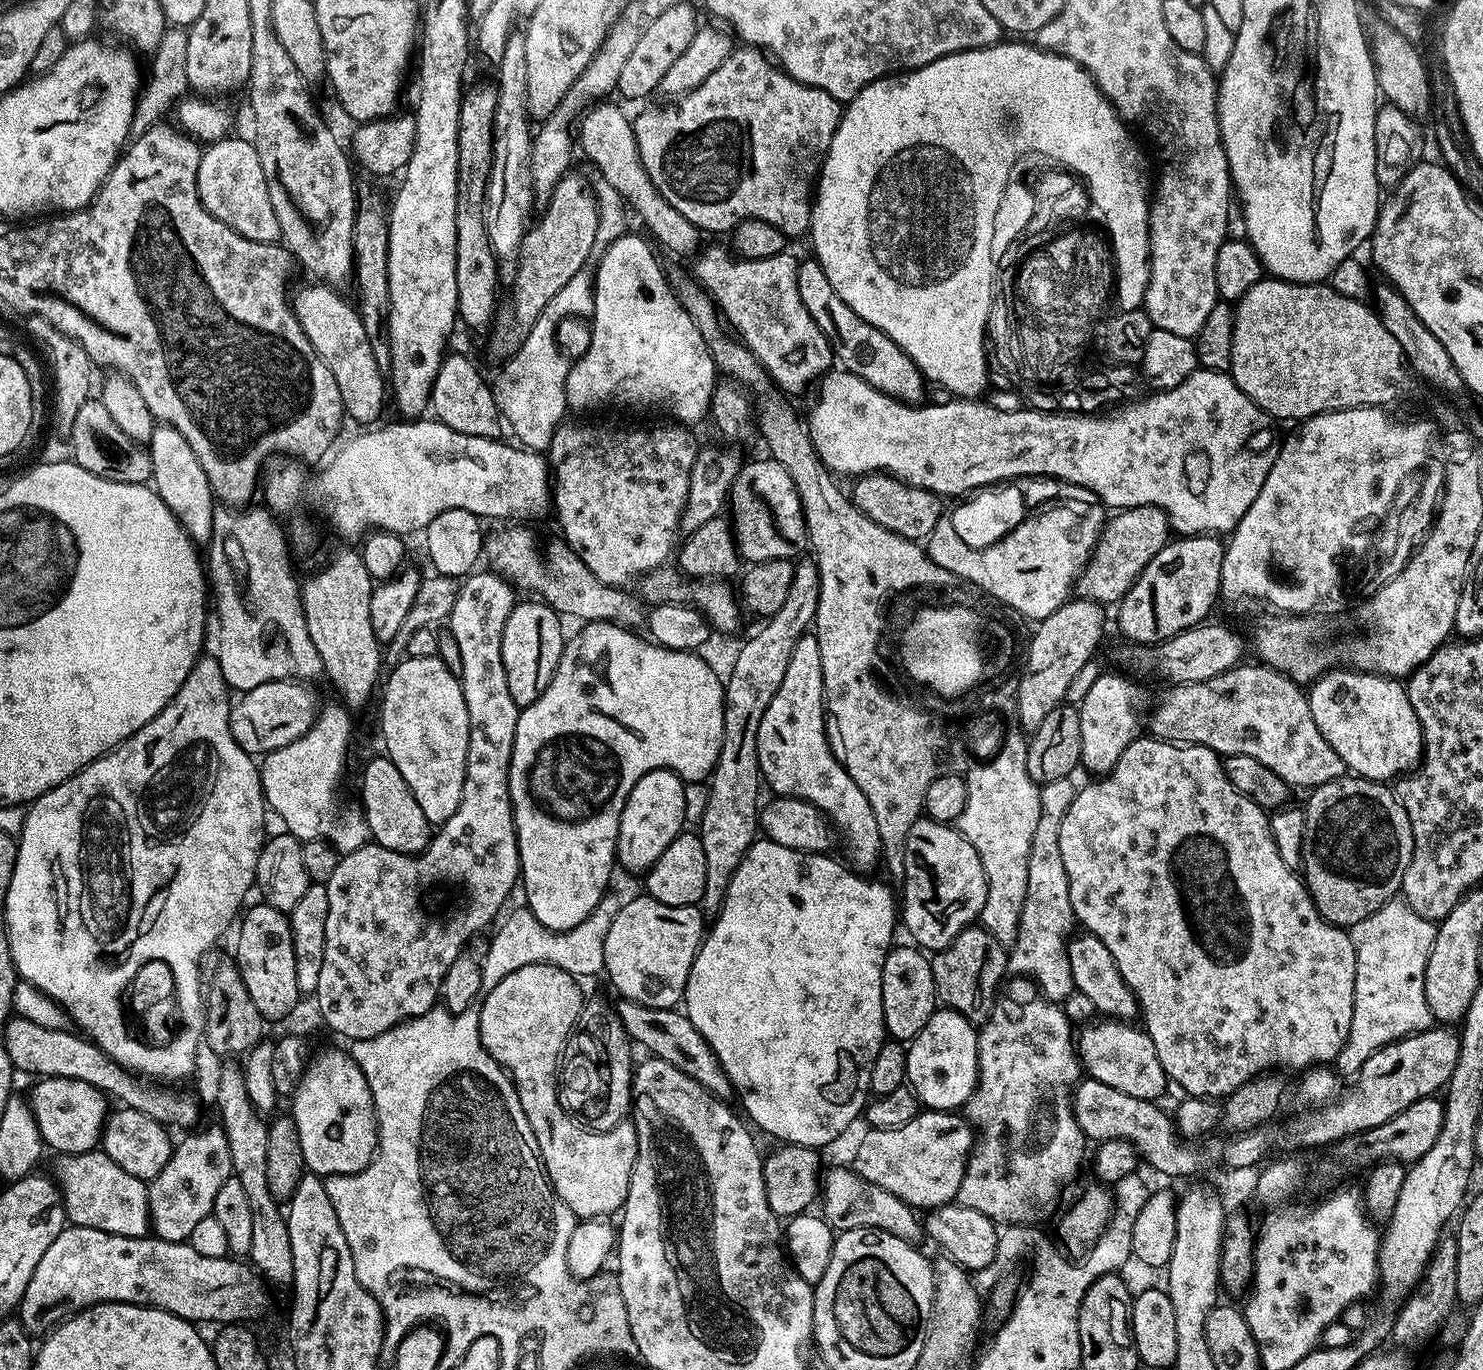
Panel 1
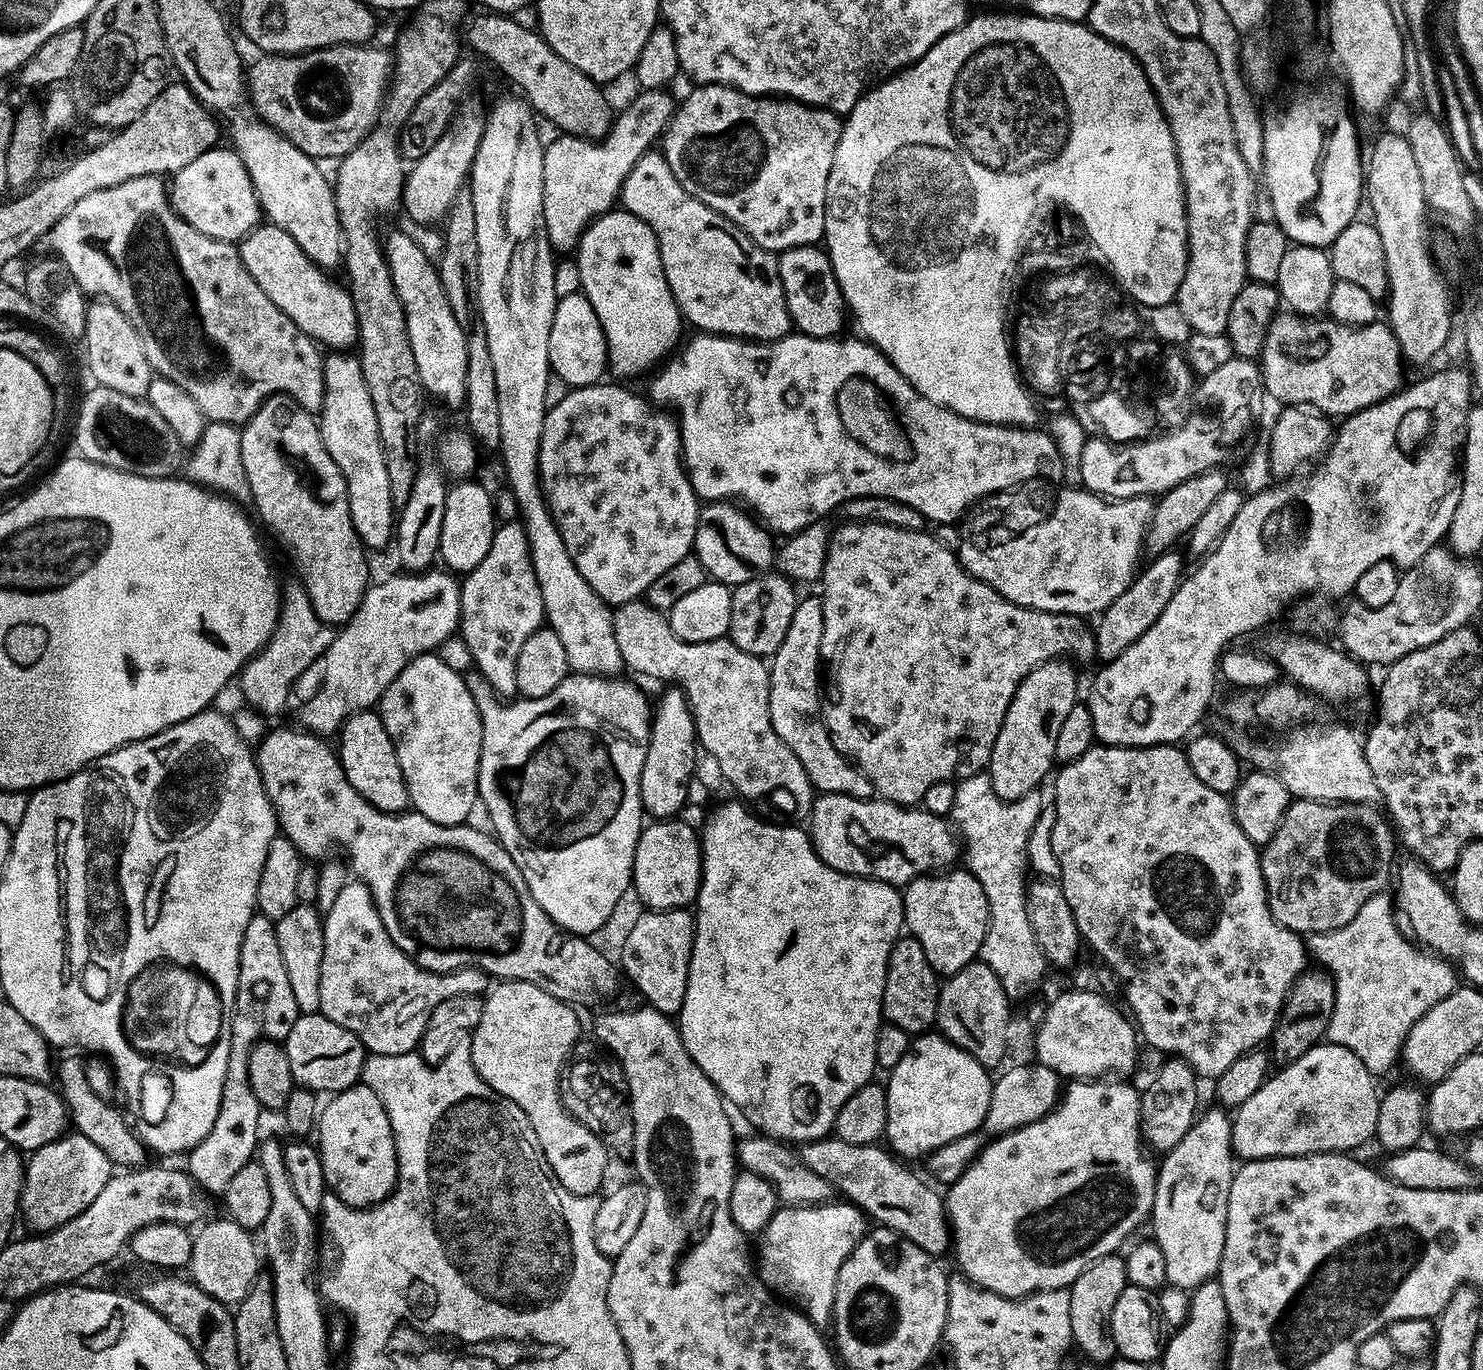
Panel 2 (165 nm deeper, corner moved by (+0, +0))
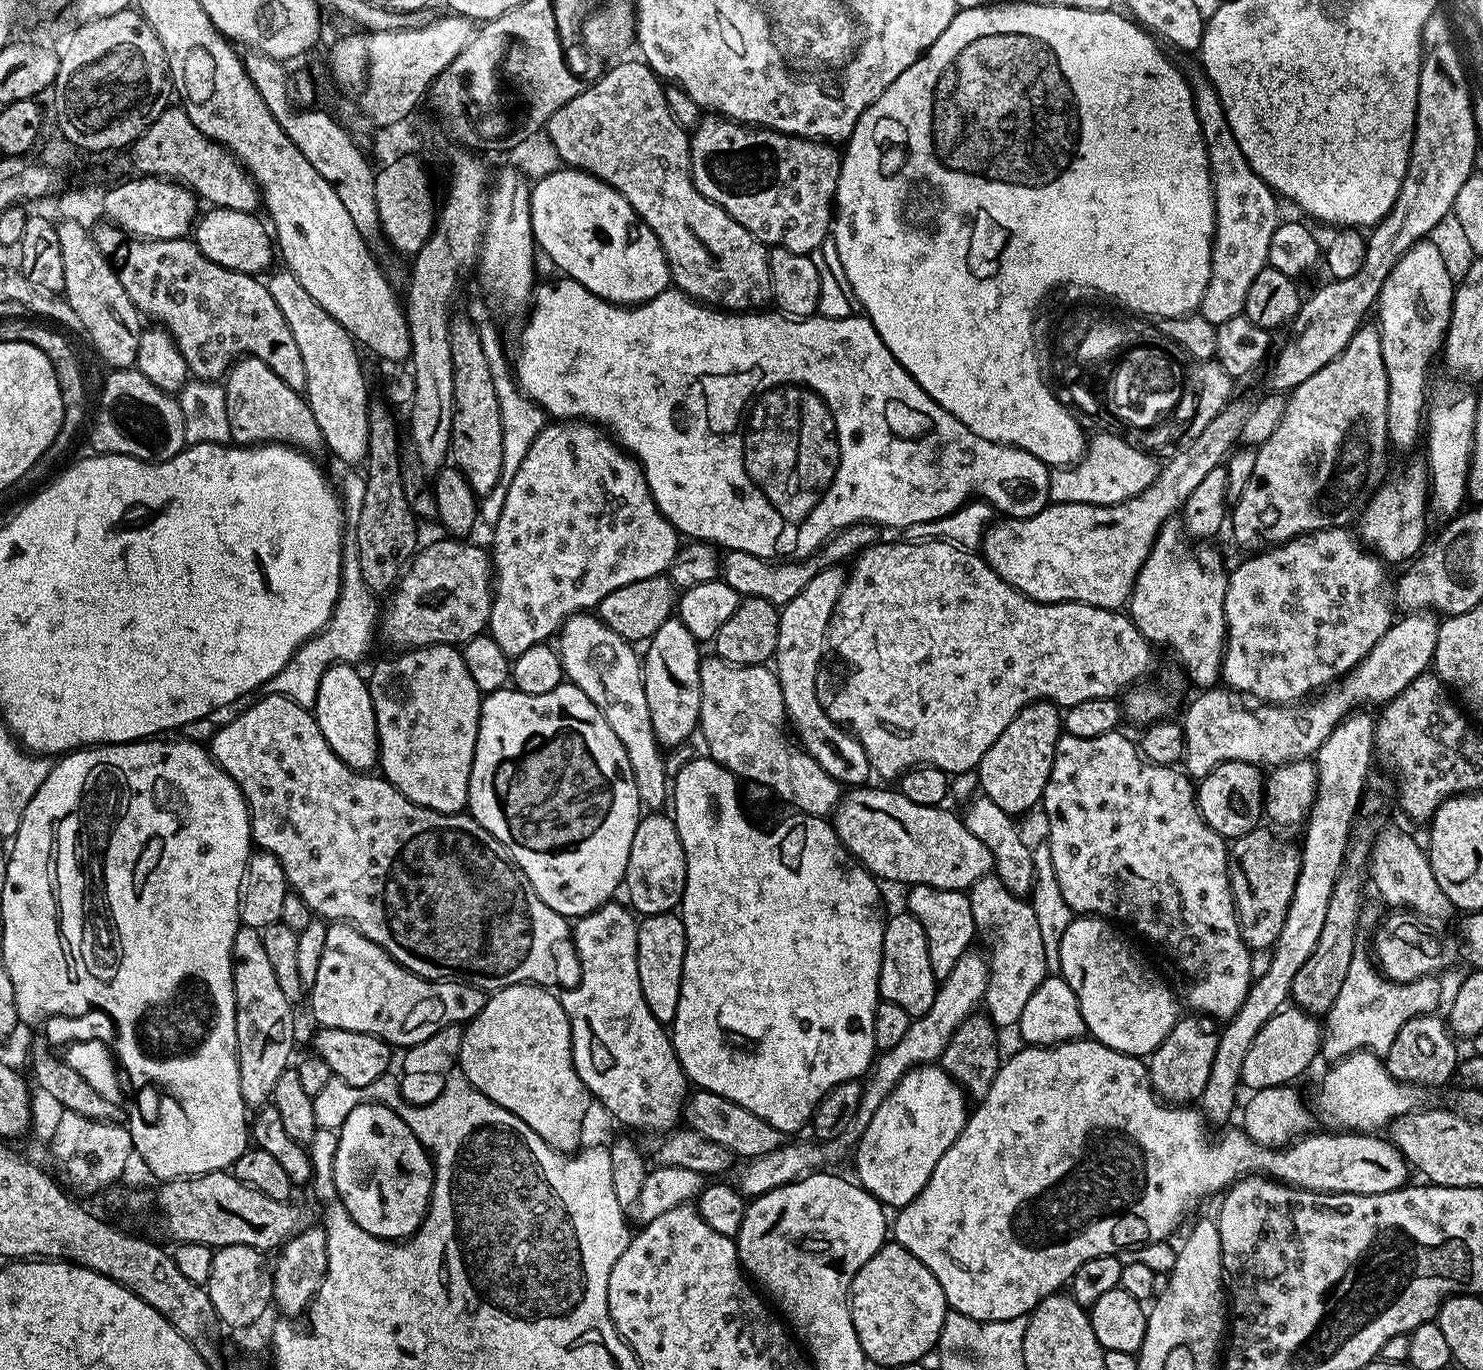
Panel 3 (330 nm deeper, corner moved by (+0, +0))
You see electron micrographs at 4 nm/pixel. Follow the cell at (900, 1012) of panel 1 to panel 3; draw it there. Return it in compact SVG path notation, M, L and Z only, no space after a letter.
M901 910L897 916L889 915L884 922L882 938L879 999L894 1002L894 1006L902 1006L908 1016L915 1018L926 1014L926 1010L934 1006L937 987L938 981L930 966L930 946L926 930L922 930L922 922L918 922L918 918L914 918L907 910Z

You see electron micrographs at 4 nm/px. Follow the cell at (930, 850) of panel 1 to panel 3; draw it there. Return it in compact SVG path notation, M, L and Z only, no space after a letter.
M917 884L908 896L907 911L912 913L918 922L922 922L922 930L926 930L926 938L930 946L930 966L934 970L937 981L945 980L954 970L958 958L969 951L972 938L976 938L978 929L974 922L974 914L970 910L970 902L964 892L931 888L925 884Z

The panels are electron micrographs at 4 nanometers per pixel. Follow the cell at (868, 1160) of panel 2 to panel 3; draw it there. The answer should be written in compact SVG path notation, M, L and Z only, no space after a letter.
M693 1091L685 1103L682 1120L702 1138L718 1142L718 1146L726 1146L726 1150L730 1150L736 1158L770 1154L770 1150L778 1150L778 1146L786 1142L785 1133L770 1126L770 1122L758 1118L758 1114L750 1114L750 1110L730 1102L730 1098L722 1098L722 1094L713 1092Z

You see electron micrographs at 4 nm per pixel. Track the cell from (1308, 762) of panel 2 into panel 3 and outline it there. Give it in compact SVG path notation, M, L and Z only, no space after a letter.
M1385 827L1379 833L1372 845L1369 860L1369 877L1373 889L1382 896L1383 900L1392 906L1413 908L1420 916L1444 916L1453 911L1450 898L1442 894L1438 886L1438 878L1434 878L1434 870L1428 861L1428 853L1412 836L1392 828Z

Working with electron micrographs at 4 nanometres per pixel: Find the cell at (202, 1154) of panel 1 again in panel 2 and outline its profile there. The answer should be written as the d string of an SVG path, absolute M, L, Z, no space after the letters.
M254 915L246 926L246 934L242 934L240 947L240 969L238 970L238 986L236 987L236 1007L232 1013L232 1032L230 1034L230 1058L226 1078L222 1082L222 1102L218 1106L218 1118L214 1118L214 1126L202 1142L198 1142L187 1153L186 1171L205 1193L223 1194L226 1186L230 1186L230 1178L242 1170L248 1161L258 1152L258 1141L261 1139L260 1115L262 1109L258 1098L254 1098L254 1089L250 1087L248 1059L250 1050L260 1040L283 1042L290 1033L296 1019L301 1015L298 1002L294 1002L294 990L290 990L290 977L286 975L286 966L282 962L282 950L278 950L278 934L274 921L262 915Z

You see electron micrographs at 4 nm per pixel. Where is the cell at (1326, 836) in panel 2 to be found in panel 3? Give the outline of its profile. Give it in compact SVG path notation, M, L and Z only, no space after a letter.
M1257 826L1253 832L1248 832L1237 840L1231 841L1228 850L1228 881L1232 887L1232 901L1236 907L1236 917L1240 933L1249 949L1271 949L1278 934L1282 934L1282 922L1286 922L1286 910L1292 901L1294 886L1300 873L1301 849L1275 836L1275 831L1267 832L1264 826Z

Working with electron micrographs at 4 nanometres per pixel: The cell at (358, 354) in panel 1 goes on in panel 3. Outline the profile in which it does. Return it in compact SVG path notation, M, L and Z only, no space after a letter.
M215 206L207 210L209 212L205 216L203 213L195 221L194 243L198 246L198 250L202 250L202 254L206 254L206 258L210 258L210 262L218 262L218 266L230 270L253 274L267 273L273 267L271 264L272 256L274 260L274 236L269 225L259 220L259 215Z

